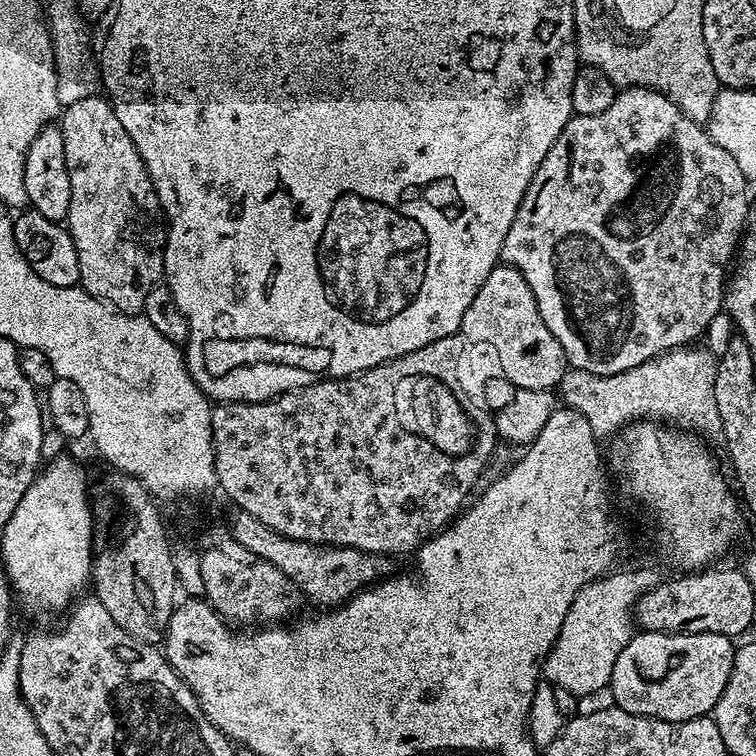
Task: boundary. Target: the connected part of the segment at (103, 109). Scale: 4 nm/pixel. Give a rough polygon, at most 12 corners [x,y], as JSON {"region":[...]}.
{"region":[[103,95],[58,117],[79,287],[136,314],[166,217]]}

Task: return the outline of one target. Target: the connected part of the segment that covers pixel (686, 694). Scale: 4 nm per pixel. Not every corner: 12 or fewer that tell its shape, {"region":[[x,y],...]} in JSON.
{"region":[[640,630],[614,662],[615,707],[707,716],[735,657],[722,633]]}

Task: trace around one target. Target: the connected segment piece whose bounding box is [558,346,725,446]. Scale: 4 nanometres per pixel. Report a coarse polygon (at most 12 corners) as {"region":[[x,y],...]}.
{"region":[[685,346],[609,376],[569,367],[558,393],[597,438],[645,418],[716,446],[717,359]]}

